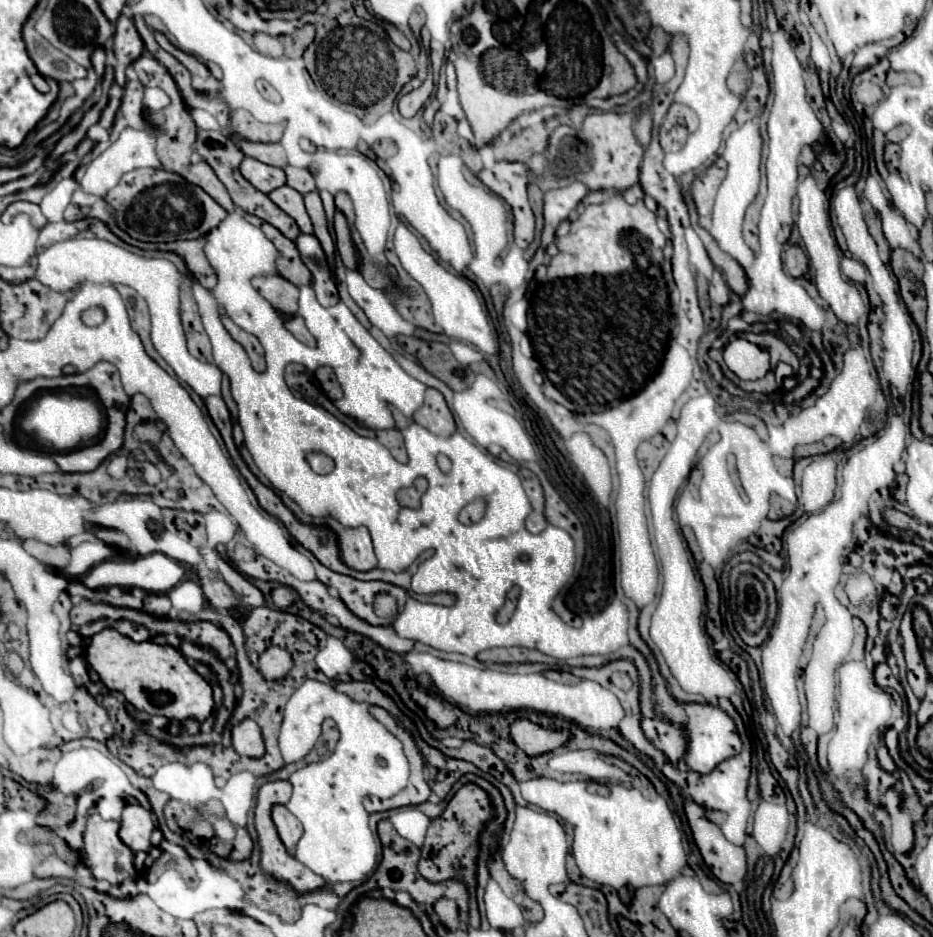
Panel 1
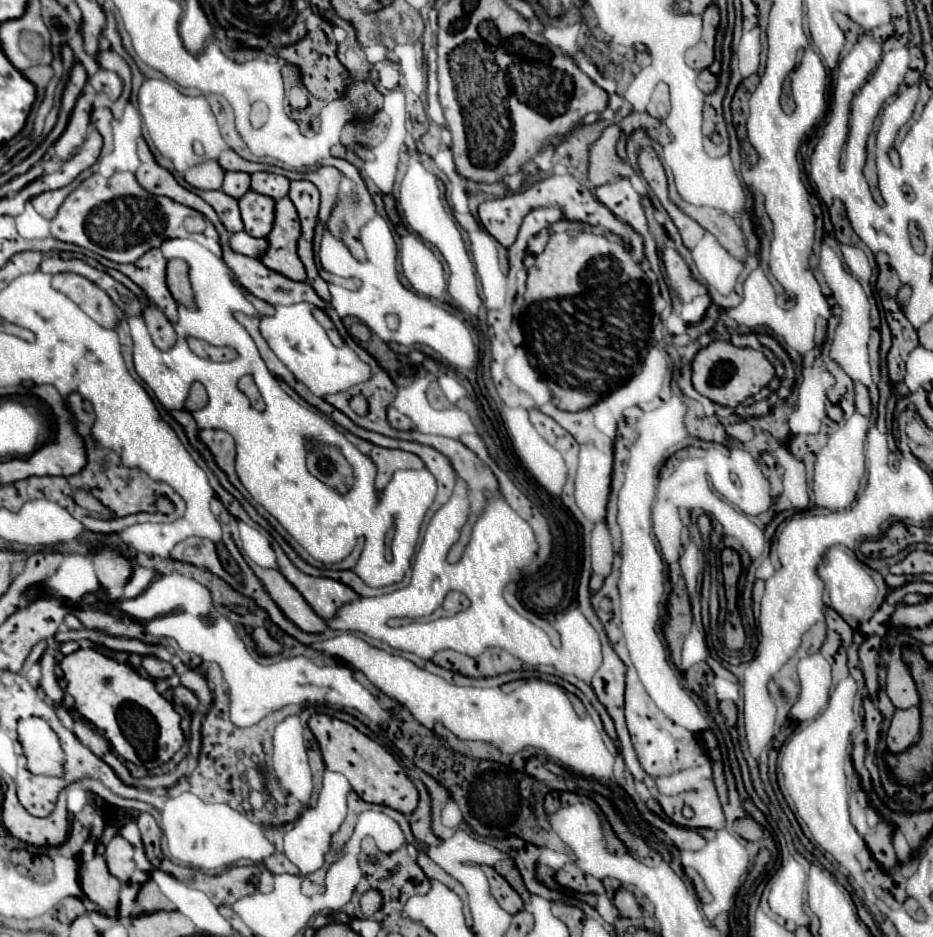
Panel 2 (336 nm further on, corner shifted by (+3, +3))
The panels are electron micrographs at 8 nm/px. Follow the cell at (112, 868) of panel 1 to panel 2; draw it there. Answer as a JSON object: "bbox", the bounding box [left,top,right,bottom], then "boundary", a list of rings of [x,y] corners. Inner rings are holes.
{"bbox":[81,855,121,911],"boundary":[[[95,855],[85,865],[85,873],[81,875],[81,889],[85,897],[101,911],[109,911],[117,907],[121,881],[109,873],[105,859]]]}

